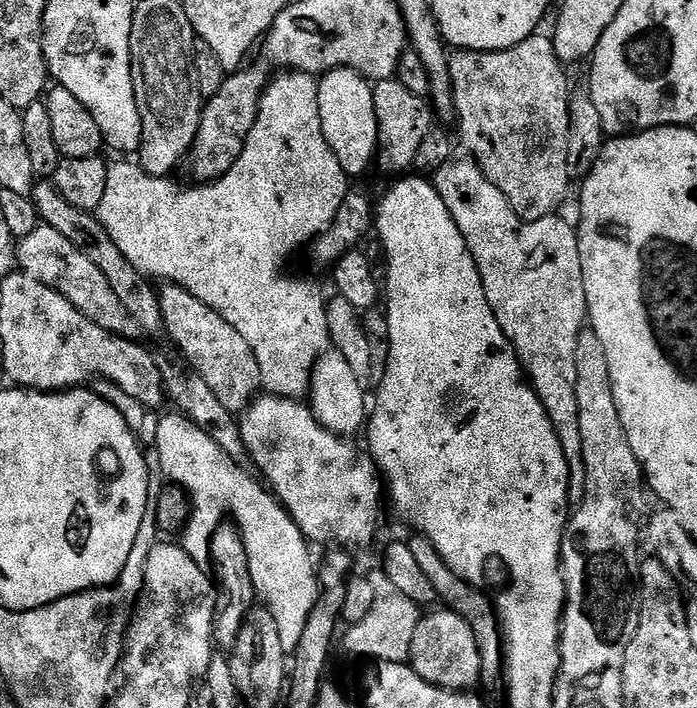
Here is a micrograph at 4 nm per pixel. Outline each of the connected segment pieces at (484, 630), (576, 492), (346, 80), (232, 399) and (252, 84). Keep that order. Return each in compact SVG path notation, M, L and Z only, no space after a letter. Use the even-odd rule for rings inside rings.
M419 534L413 535L407 541L414 558L418 561L420 568L430 578L430 586L434 586L439 603L447 611L458 614L470 626L474 634L474 643L478 646L478 654L482 660L482 674L480 684L483 687L492 688L496 683L505 679L504 675L504 633L500 631L500 619L496 616L496 607L492 604L487 592L474 587L454 572L442 558L442 554L434 546ZM444 603L444 604L443 604Z
M454 158L436 172L436 189L442 195L446 210L450 210L451 217L462 232L462 238L466 240L466 246L478 266L490 310L494 310L494 318L498 318L498 326L502 326L506 338L514 346L525 377L530 378L542 406L546 406L546 414L550 414L550 422L554 422L554 430L562 442L570 470L568 499L572 502L579 501L584 495L586 462L582 462L582 429L578 427L575 355L578 354L578 338L586 328L588 303L586 286L582 282L582 258L578 250L577 229L573 225L571 228L566 221L559 220L561 217L556 214L541 220L524 220L510 206L506 194L502 194L502 190L498 190L498 186L494 186L486 174L482 174L476 161L463 159Z
M335 68L318 80L318 106L322 118L322 134L338 158L338 166L350 178L360 176L377 159L379 124L374 108L373 85L352 68Z
M165 283L159 289L164 327L181 354L185 356L187 367L197 372L214 390L214 398L234 414L248 407L261 391L260 371L254 358L254 350L222 314L218 314L206 302L194 298L179 284Z
M241 67L225 79L222 90L218 94L207 97L202 108L200 129L196 142L192 146L191 155L196 156L196 168L200 171L200 180L211 182L225 176L238 162L244 149L248 132L254 126L256 115L260 109L260 98L269 83L270 75L264 68Z

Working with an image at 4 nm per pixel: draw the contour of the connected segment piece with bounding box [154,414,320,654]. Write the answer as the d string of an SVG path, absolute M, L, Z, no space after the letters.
M183 414L175 415L164 416L160 424L155 425L154 447L161 470L172 479L169 481L175 487L183 488L188 496L190 511L188 522L182 529L182 547L190 558L194 558L194 562L211 565L210 542L221 524L225 523L227 516L224 515L229 512L231 523L244 539L256 595L263 607L274 614L274 622L278 622L284 653L295 653L306 631L310 610L314 610L314 602L320 597L318 568L315 563L312 565L309 541L304 539L284 505L255 475L252 477L247 472L247 467L235 464L230 454L214 442L207 428L198 426Z

